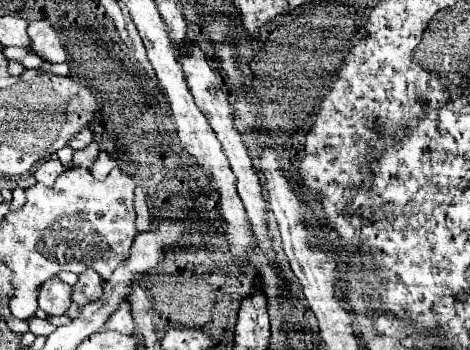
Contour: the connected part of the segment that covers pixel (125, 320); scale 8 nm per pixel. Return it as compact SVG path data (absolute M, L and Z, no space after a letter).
M123 302L111 316L109 320L101 326L99 332L107 332L107 330L115 330L121 334L133 334L135 332L135 322L131 318L131 308L127 302Z

